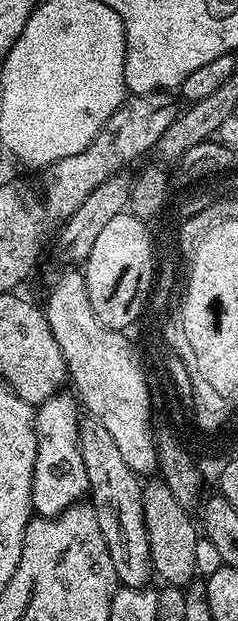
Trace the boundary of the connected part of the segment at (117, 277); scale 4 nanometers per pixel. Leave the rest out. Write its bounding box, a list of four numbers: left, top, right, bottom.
[83,214,154,332]

